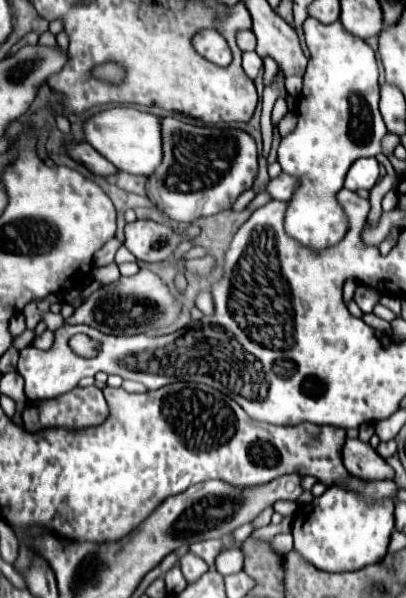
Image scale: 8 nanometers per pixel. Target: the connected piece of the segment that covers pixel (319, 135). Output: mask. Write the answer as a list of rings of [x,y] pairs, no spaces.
[[[314,17],[304,21],[306,45],[310,49],[310,61],[304,75],[304,89],[300,93],[298,125],[286,135],[278,149],[278,163],[282,171],[300,177],[300,187],[292,195],[286,211],[286,233],[310,249],[326,249],[342,241],[348,229],[346,215],[336,201],[336,193],[344,185],[344,177],[350,165],[360,157],[374,157],[382,151],[380,141],[386,135],[386,125],[378,111],[378,63],[374,49],[360,37],[346,33],[340,21],[324,25]]]

